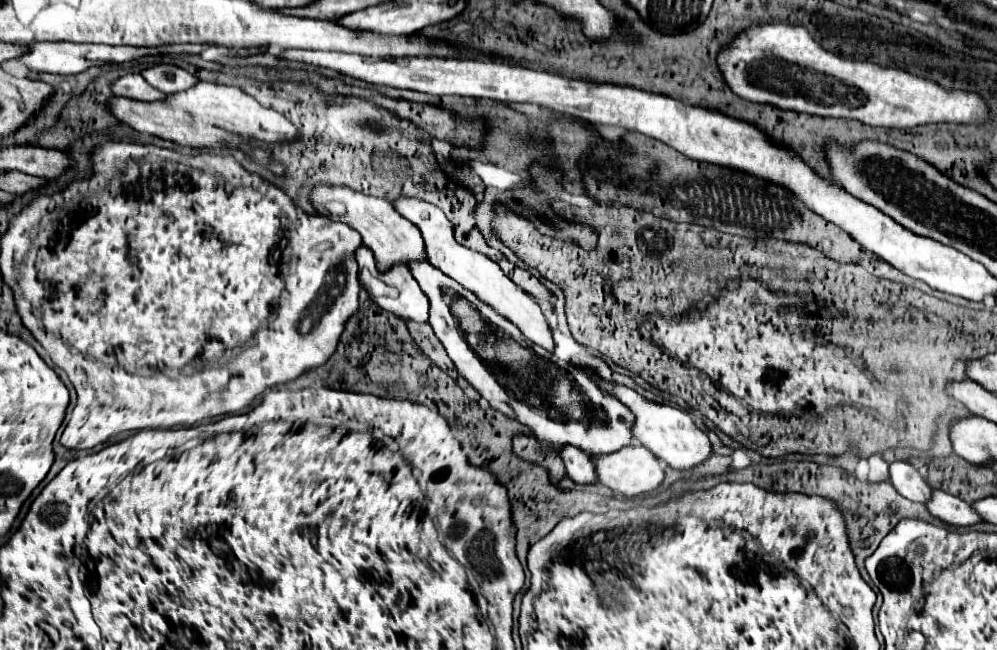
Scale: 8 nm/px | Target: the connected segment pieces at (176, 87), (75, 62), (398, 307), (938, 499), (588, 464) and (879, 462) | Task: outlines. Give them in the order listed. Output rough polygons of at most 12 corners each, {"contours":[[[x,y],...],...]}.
{"contours":[[[155,64],[141,76],[163,94],[191,88],[197,78],[173,64]],[[31,42],[17,58],[33,72],[77,74],[147,54],[201,54],[207,46]],[[367,246],[357,250],[361,272],[385,284],[369,288],[379,308],[403,320],[427,322],[427,296],[407,266],[379,272]],[[931,488],[925,506],[947,524],[969,526],[981,516],[967,502]],[[563,446],[561,458],[571,480],[597,482],[595,466],[577,446]],[[881,454],[869,456],[869,478],[887,482],[887,462]]]}

